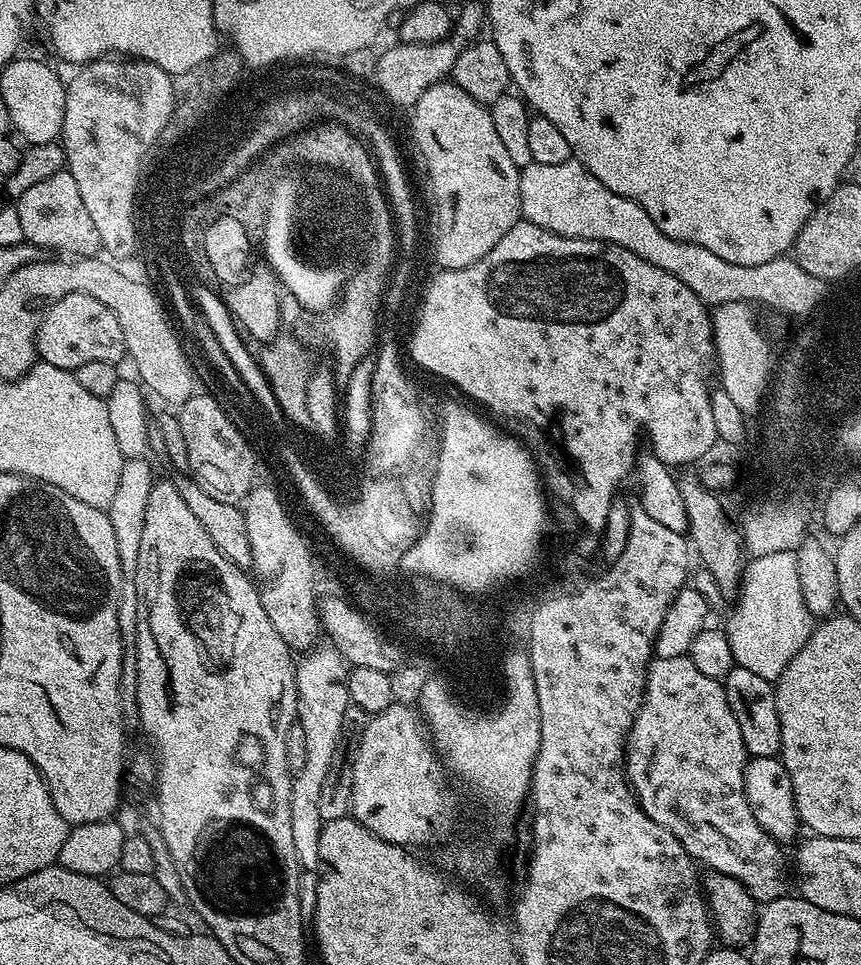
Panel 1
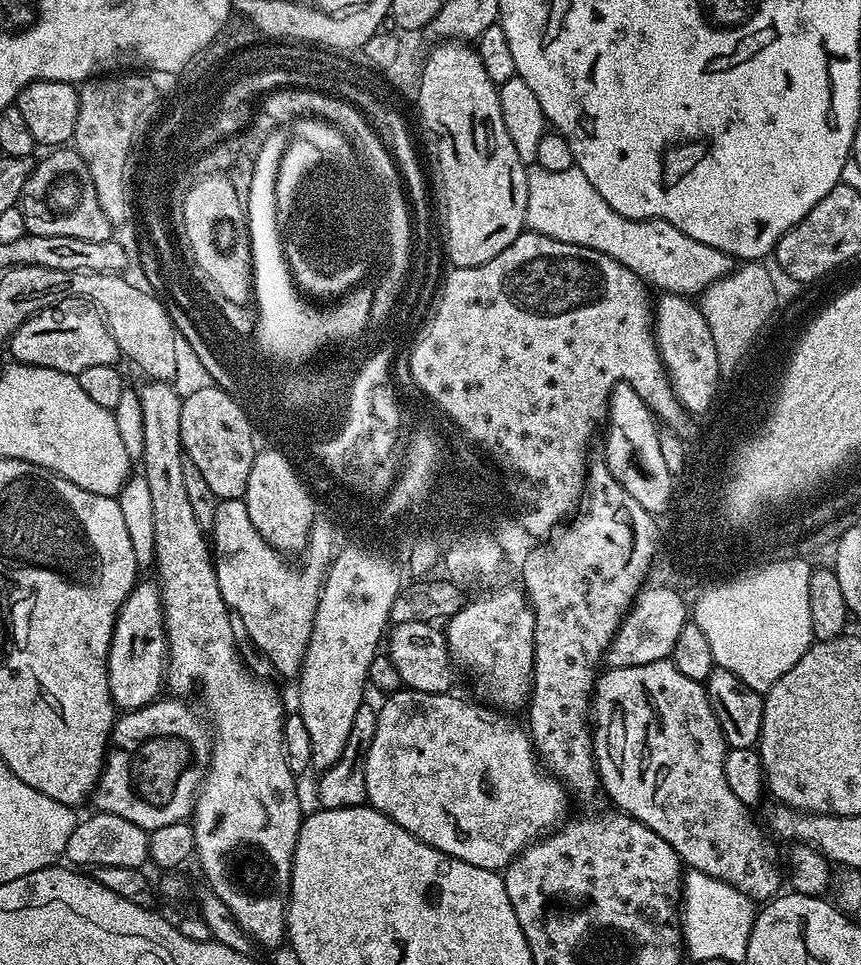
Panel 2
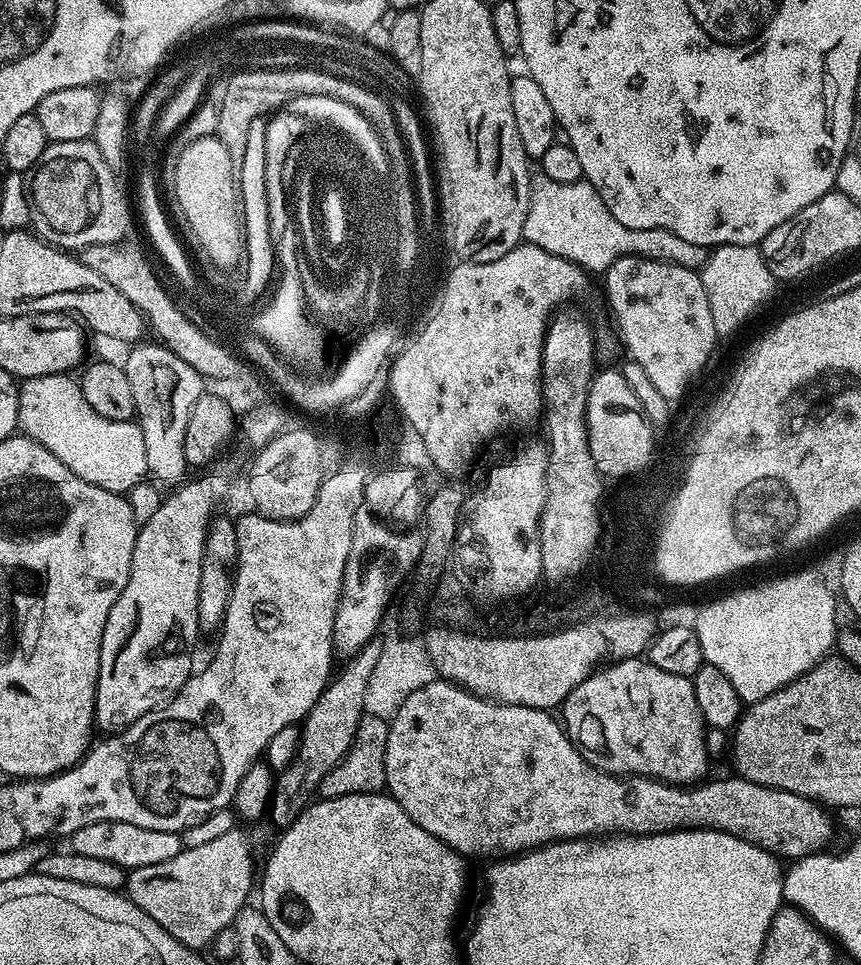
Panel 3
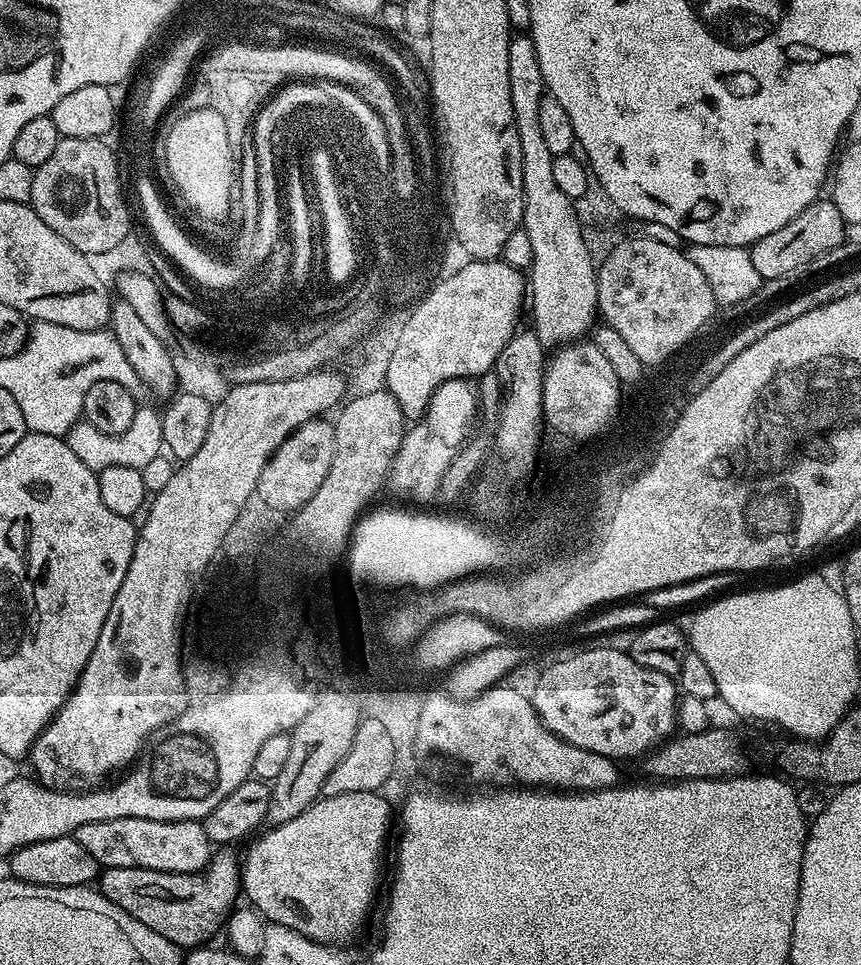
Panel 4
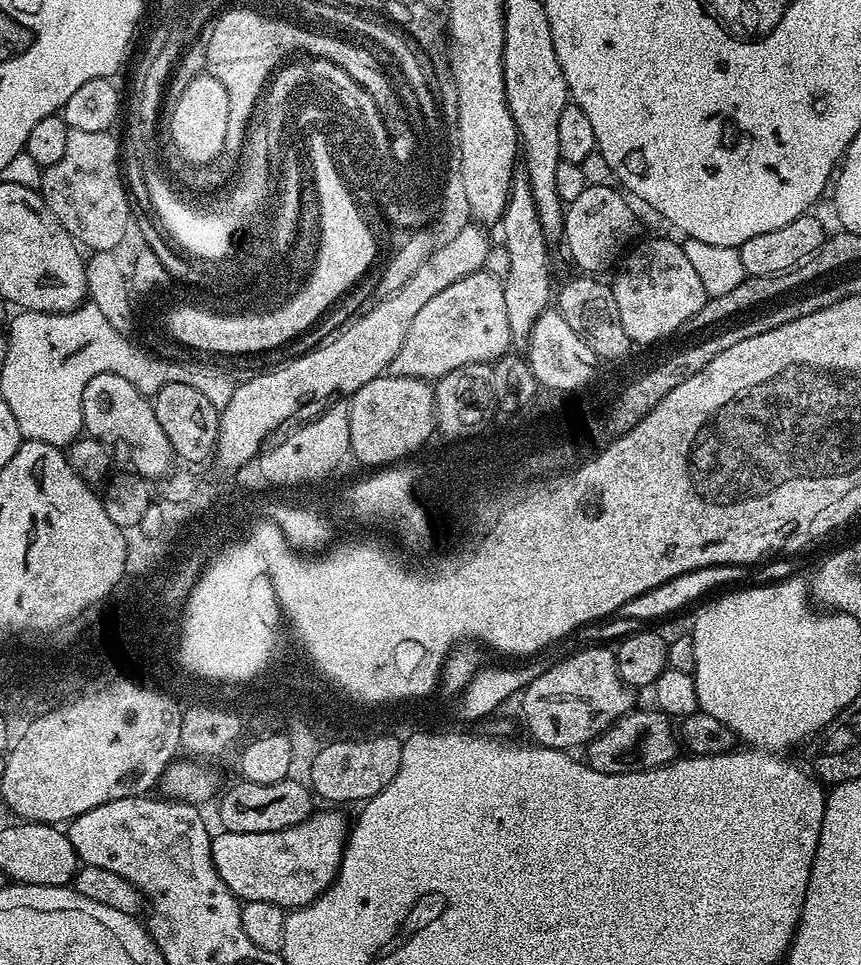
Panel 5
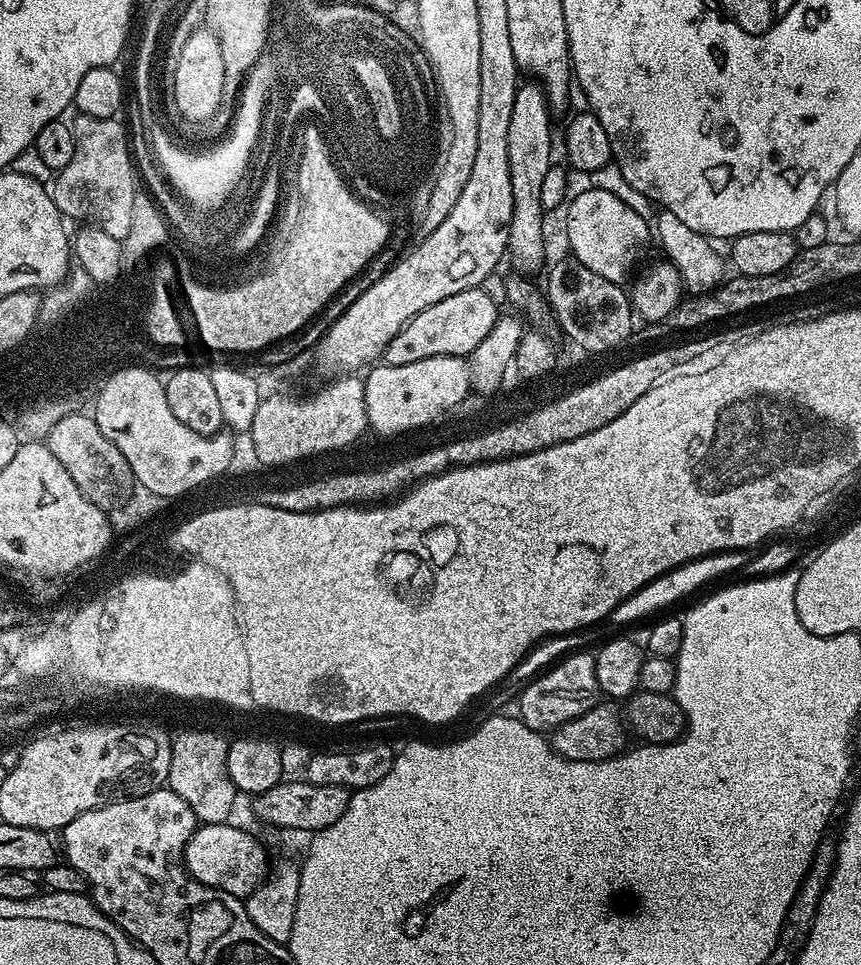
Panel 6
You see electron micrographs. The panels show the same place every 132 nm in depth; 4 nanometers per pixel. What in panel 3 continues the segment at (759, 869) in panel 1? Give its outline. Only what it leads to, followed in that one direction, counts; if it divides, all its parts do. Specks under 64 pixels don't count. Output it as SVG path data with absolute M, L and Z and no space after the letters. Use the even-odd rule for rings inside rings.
M647 659L618 660L587 676L564 700L562 727L574 747L598 770L610 776L649 776L665 784L691 786L709 775L710 757L706 750L706 725L694 698L691 679L678 674L666 674Z

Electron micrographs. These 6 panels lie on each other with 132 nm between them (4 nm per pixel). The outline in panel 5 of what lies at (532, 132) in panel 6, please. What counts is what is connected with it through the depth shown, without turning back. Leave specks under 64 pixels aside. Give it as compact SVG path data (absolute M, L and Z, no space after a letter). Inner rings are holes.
M523 174L512 178L506 210L498 221L499 228L504 235L502 243L510 258L510 274L502 278L506 294L506 319L510 321L512 344L524 346L531 336L535 320L553 303L554 284L552 288L552 268L548 265L550 240L542 230L538 206L534 206L534 194L530 194L530 182Z

